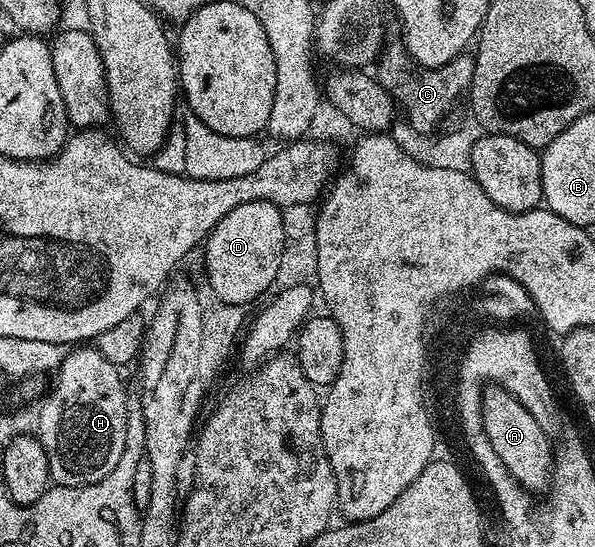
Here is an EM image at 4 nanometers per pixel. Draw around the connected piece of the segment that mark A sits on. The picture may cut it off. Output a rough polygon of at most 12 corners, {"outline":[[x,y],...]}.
{"outline":[[502,386],[482,392],[483,430],[531,492],[551,485],[547,427]]}

